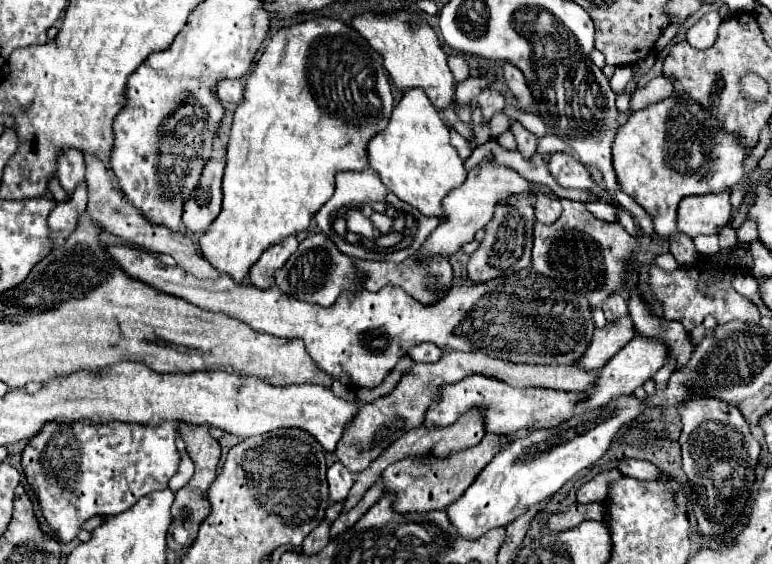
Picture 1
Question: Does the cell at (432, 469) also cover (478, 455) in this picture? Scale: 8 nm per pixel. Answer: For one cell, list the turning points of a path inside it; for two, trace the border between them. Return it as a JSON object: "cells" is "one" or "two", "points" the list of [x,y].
{"cells":"one","points":[[455,466]]}

